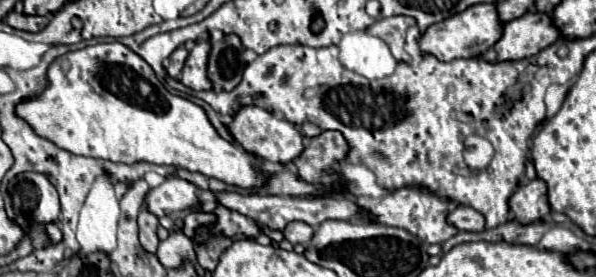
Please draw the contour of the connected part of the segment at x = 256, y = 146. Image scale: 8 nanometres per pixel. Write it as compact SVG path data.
M244 105L238 113L232 115L232 123L228 125L230 135L236 143L240 143L248 153L274 161L274 163L290 163L290 159L296 159L302 153L302 133L286 119L274 117L270 111L258 107L258 105Z

